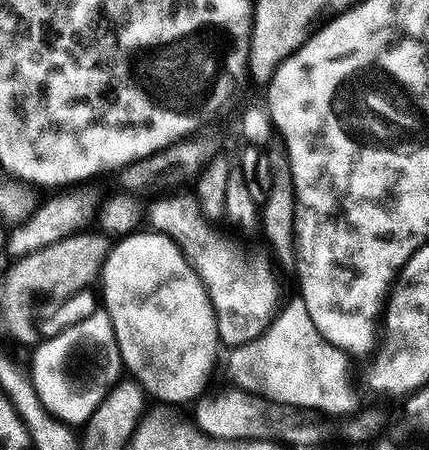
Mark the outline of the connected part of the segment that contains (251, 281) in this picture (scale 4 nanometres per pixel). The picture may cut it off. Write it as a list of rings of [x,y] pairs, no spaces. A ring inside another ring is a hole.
[[[191,192],[176,193],[173,197],[164,196],[168,195],[153,196],[149,200],[153,201],[146,205],[147,228],[153,233],[169,237],[203,279],[210,303],[216,309],[221,346],[248,344],[262,336],[272,324],[281,304],[280,289],[272,274],[273,262],[265,256],[254,258],[252,266],[248,264],[243,251],[234,242],[220,239],[212,230],[215,229],[213,224],[204,217],[199,199]]]

